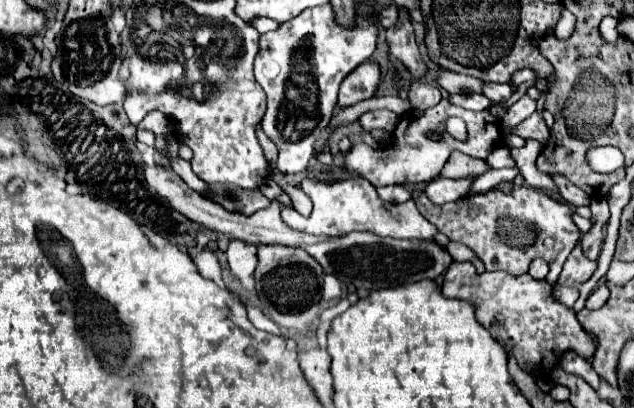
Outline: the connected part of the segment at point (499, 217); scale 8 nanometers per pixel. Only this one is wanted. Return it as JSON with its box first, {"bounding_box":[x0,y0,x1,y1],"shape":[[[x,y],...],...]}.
{"bounding_box":[416,186,580,284],"shape":[[[514,186],[512,194],[490,190],[484,194],[464,196],[444,206],[432,204],[422,192],[416,198],[416,206],[420,214],[452,242],[462,242],[472,248],[486,264],[488,272],[504,270],[518,276],[528,272],[528,264],[534,258],[544,258],[550,264],[548,284],[556,284],[564,260],[580,240],[580,230],[572,220],[570,206],[530,186]]]}

